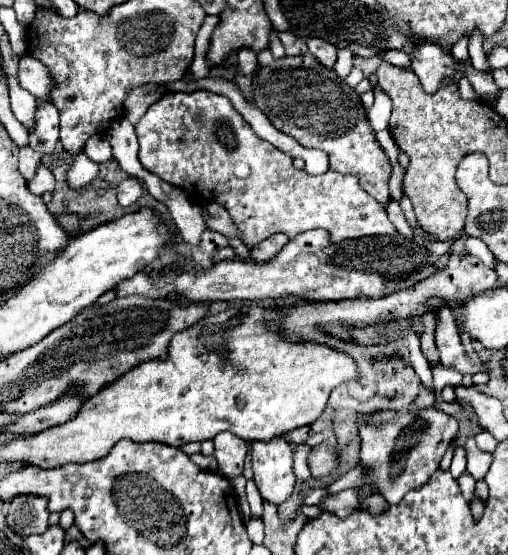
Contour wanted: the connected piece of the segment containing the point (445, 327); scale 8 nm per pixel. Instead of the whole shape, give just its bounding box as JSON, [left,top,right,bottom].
[435,301,487,373]

